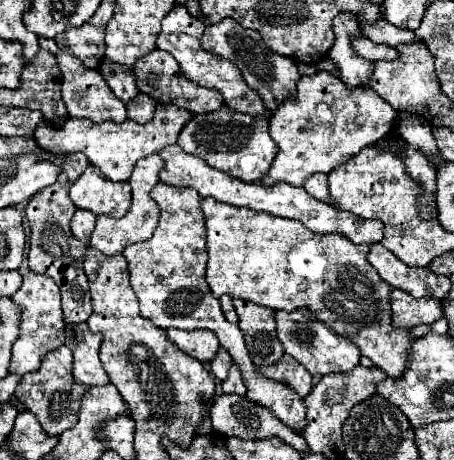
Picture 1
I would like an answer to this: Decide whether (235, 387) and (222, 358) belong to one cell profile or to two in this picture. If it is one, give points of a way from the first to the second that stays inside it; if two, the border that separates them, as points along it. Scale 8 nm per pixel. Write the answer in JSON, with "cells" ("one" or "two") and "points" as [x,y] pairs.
{"cells":"two","points":[[222,381],[227,379],[227,376],[229,375],[229,370],[234,365]]}

